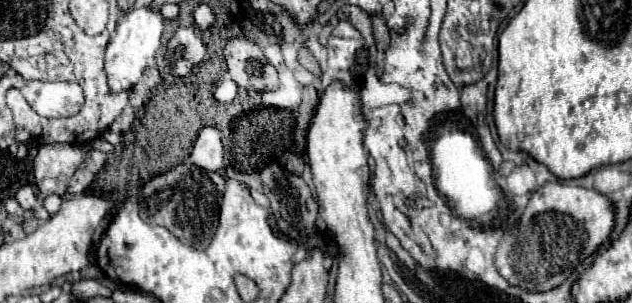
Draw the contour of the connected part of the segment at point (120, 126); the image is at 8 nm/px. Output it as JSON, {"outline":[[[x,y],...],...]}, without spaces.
{"outline":[[[128,104],[128,106],[124,108],[124,112],[122,112],[122,114],[120,114],[112,124],[110,124],[110,130],[116,132],[116,134],[126,132],[126,130],[130,130],[132,122],[134,122],[134,110],[132,110],[132,106]]]}

